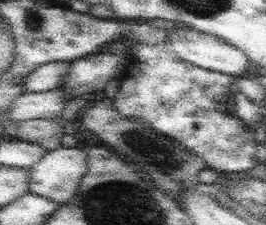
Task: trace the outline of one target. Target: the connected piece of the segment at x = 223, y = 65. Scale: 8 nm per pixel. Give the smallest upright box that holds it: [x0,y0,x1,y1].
[167,29,250,76]

